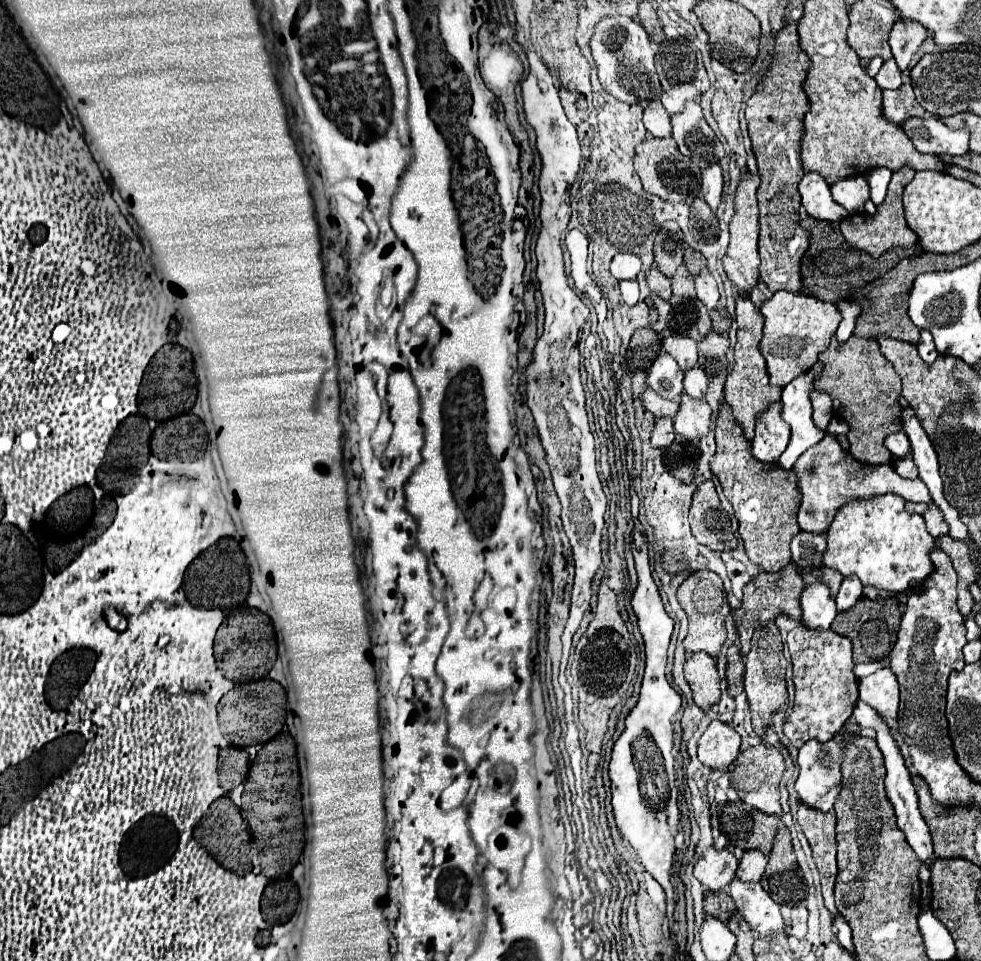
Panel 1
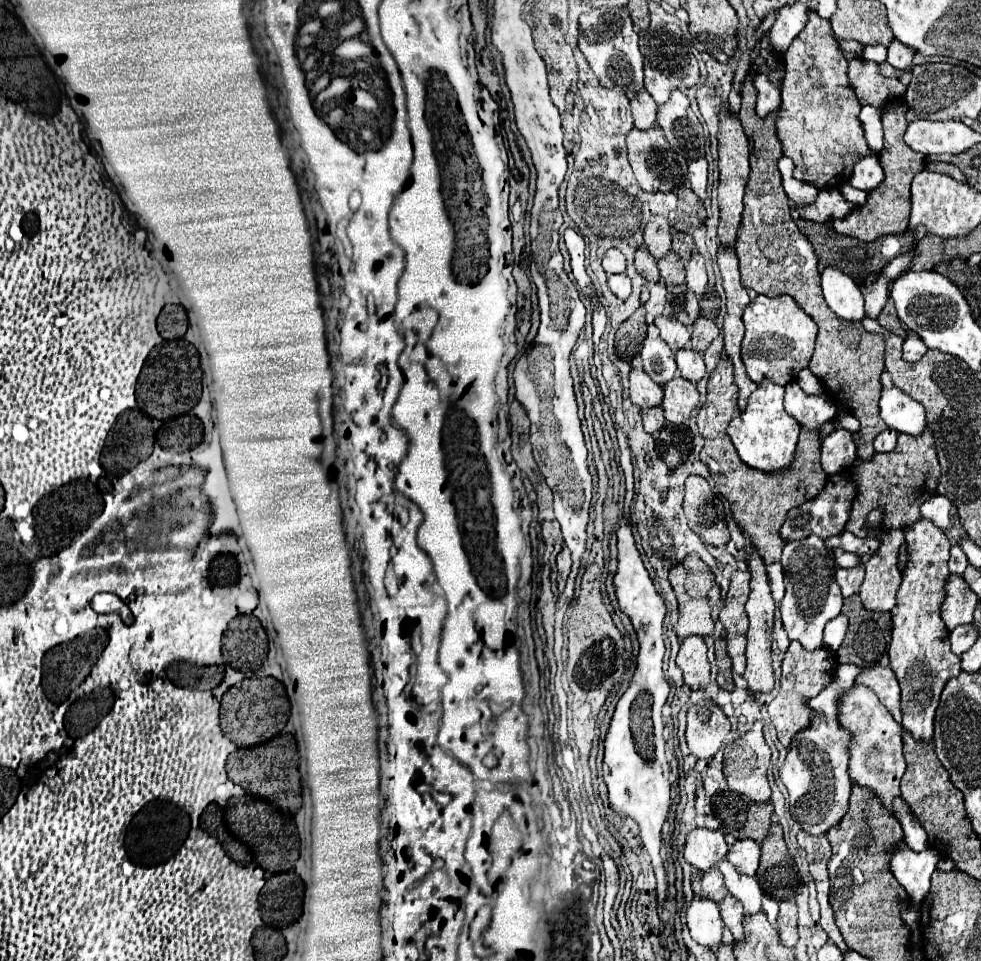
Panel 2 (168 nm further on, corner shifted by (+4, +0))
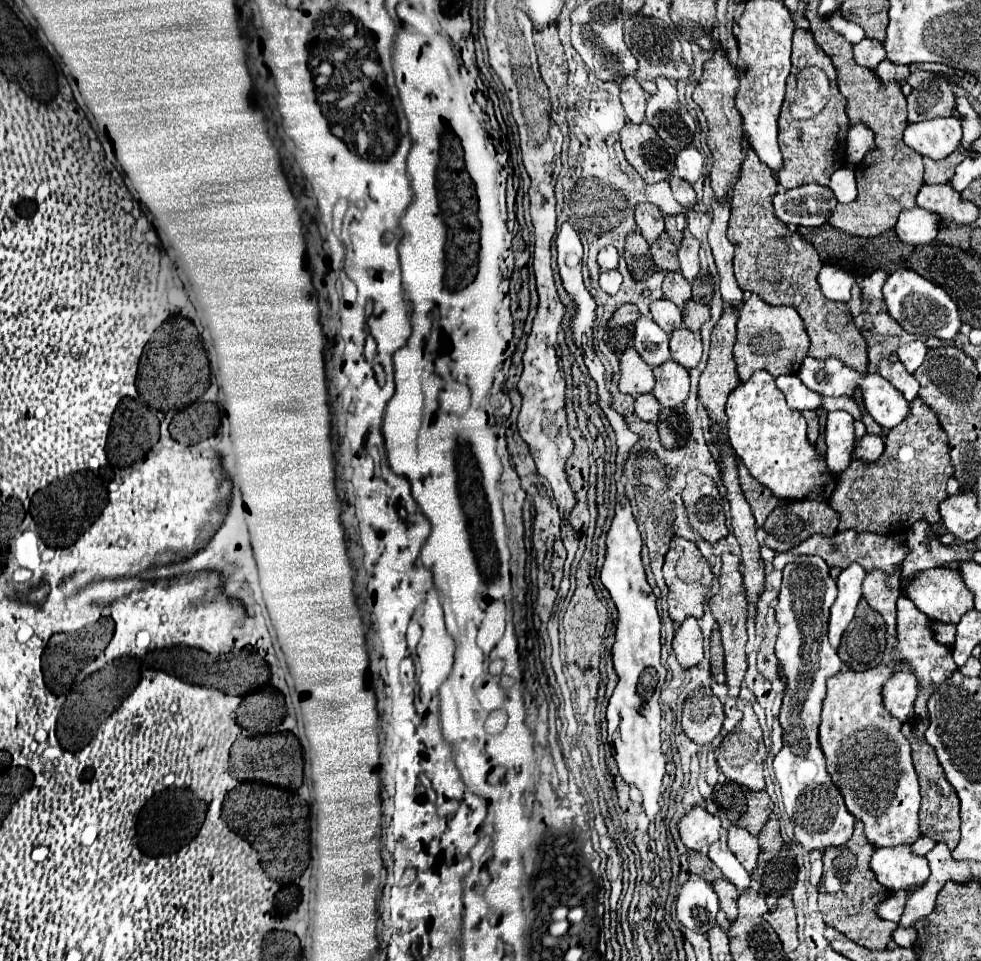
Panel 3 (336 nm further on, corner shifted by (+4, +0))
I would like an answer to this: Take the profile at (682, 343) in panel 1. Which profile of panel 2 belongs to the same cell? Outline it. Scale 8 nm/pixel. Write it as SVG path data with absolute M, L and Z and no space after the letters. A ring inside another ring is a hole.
M658 315L654 319L654 325L660 329L660 337L670 345L672 351L678 351L678 349L686 347L686 343L690 341L690 329L684 327L678 319Z

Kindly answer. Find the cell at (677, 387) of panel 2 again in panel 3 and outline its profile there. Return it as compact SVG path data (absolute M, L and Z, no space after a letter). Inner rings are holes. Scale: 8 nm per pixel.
M670 359L670 363L664 363L664 367L654 367L654 377L654 397L660 401L660 405L666 409L680 409L690 391L688 371Z

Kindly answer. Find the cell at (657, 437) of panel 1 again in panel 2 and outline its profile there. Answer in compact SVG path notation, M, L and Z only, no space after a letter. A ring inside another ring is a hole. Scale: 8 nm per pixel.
M650 407L650 409L644 409L642 411L642 423L644 423L644 431L646 433L652 433L656 435L662 427L664 427L664 413L662 413L662 407Z

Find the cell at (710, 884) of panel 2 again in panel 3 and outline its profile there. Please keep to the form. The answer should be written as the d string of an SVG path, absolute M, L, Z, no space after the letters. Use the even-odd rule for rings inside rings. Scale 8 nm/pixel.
M690 851L688 855L688 863L690 863L690 873L702 877L708 883L714 883L716 879L722 879L722 871L708 859L708 855L704 853L694 853Z

